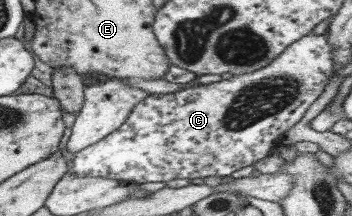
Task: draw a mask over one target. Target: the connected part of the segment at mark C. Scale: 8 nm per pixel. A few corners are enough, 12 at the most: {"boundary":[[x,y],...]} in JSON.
{"boundary":[[327,33],[263,68],[147,95],[71,173],[229,176],[301,120]]}

